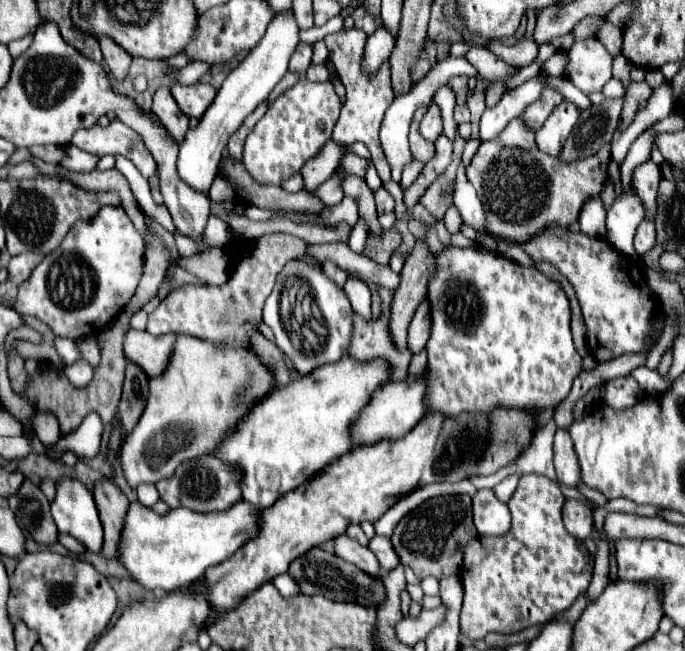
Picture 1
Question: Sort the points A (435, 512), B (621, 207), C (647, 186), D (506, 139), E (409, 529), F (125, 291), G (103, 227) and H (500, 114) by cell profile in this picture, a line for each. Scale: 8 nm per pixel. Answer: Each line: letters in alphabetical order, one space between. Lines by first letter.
A E
B
C
D
F G
H

